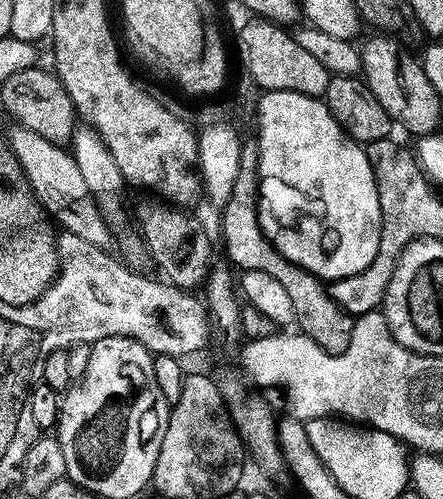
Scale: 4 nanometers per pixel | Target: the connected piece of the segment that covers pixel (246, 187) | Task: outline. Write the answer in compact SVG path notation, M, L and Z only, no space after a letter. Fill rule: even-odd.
M244 143L239 154L239 169L237 179L233 182L233 194L221 205L223 212L223 248L227 251L226 259L236 269L243 272L261 270L261 274L269 274L269 278L277 278L281 287L289 293L295 311L294 323L298 331L308 336L323 352L331 356L341 354L349 346L353 316L345 311L331 297L328 285L289 262L267 241L267 236L259 225L259 145Z

